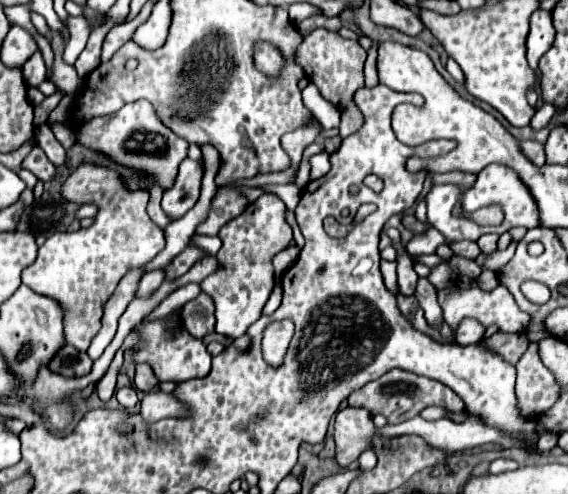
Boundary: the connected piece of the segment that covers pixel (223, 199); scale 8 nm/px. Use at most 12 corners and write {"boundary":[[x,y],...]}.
{"boundary":[[228,186],[218,188],[198,234],[216,236],[248,200]]}

